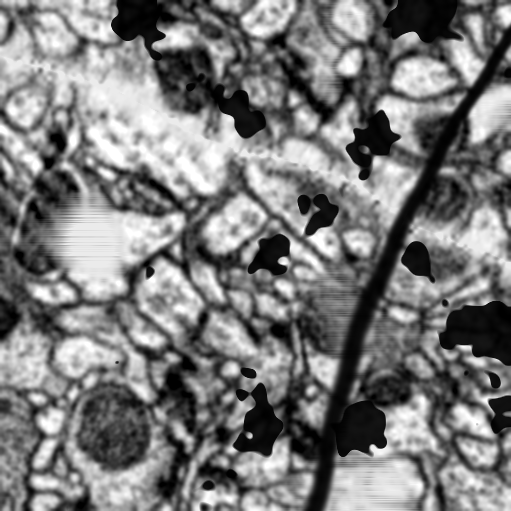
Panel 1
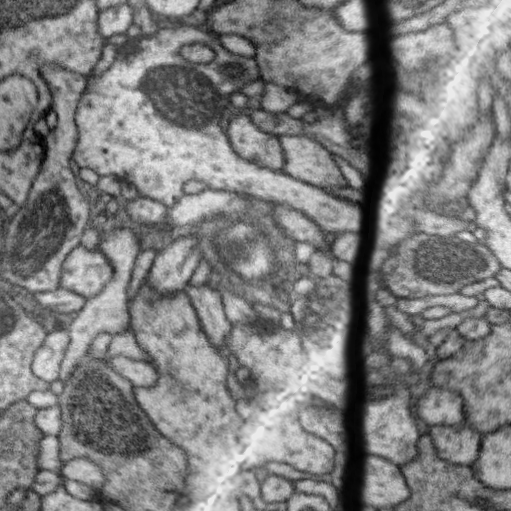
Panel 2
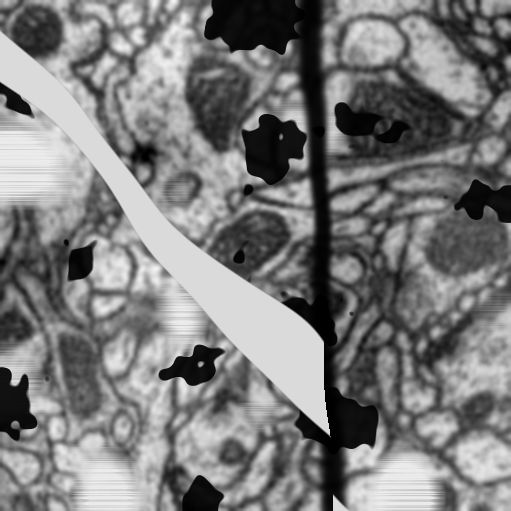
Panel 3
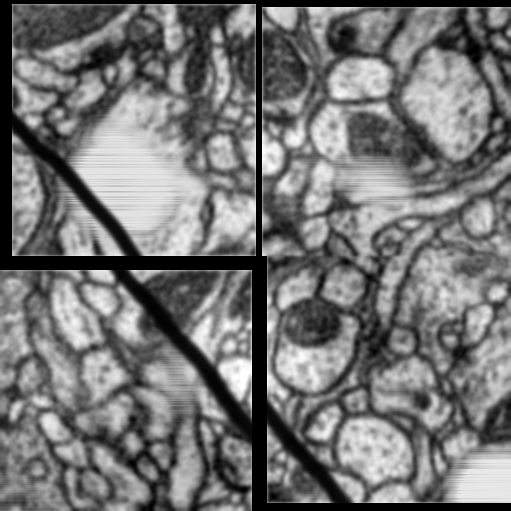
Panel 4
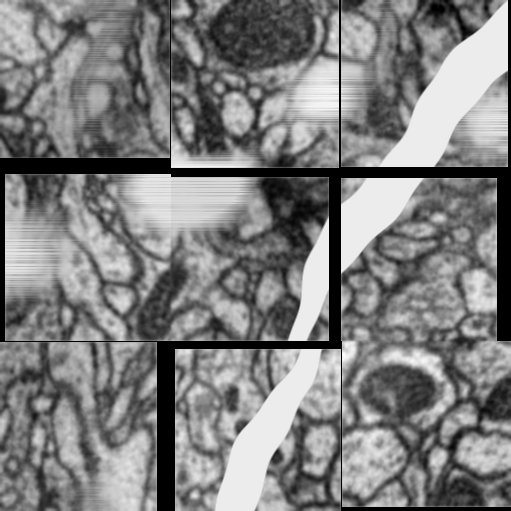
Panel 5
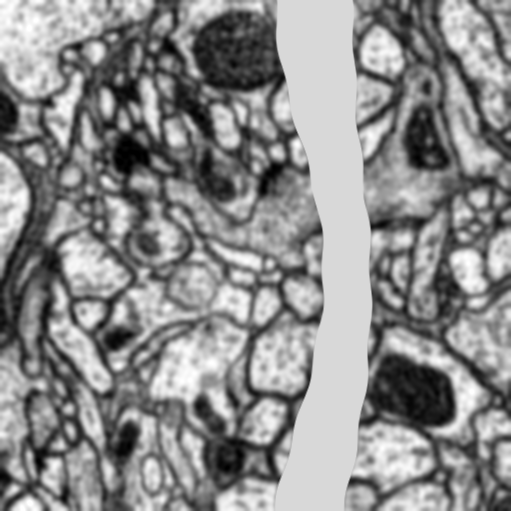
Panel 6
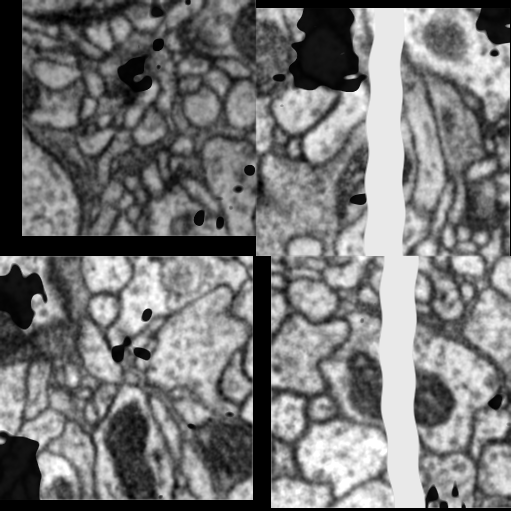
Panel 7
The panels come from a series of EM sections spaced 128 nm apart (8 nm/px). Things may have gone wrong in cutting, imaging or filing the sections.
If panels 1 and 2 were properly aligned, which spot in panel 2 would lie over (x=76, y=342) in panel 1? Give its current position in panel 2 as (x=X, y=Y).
(x=60, y=343)

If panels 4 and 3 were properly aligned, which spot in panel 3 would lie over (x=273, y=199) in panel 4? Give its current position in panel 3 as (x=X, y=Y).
(x=296, y=190)

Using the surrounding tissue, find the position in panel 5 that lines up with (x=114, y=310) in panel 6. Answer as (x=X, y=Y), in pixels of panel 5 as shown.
(x=146, y=301)

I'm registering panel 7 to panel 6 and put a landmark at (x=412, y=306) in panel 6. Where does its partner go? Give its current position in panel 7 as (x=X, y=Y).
(x=426, y=303)

